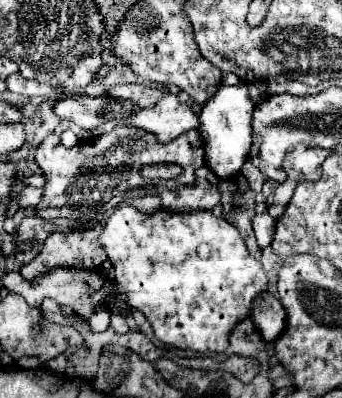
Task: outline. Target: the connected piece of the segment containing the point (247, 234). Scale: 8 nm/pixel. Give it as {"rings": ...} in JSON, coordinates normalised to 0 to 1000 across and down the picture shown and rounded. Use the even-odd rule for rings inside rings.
{"rings":[[[693,435],[687,445],[640,450],[640,485],[658,550],[699,575],[728,636],[740,646],[763,646],[763,626],[751,621],[734,575],[734,550],[746,545],[746,480],[728,470],[722,450],[705,435]]]}

